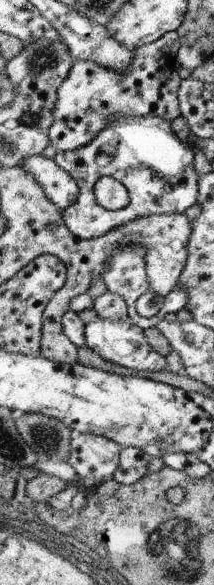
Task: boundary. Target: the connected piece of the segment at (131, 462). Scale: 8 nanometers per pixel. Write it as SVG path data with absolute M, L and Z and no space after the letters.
M134 447L121 448L121 459L113 479L123 485L137 483L139 479L149 475L147 465L151 459L150 455L147 455L141 449L135 449Z

